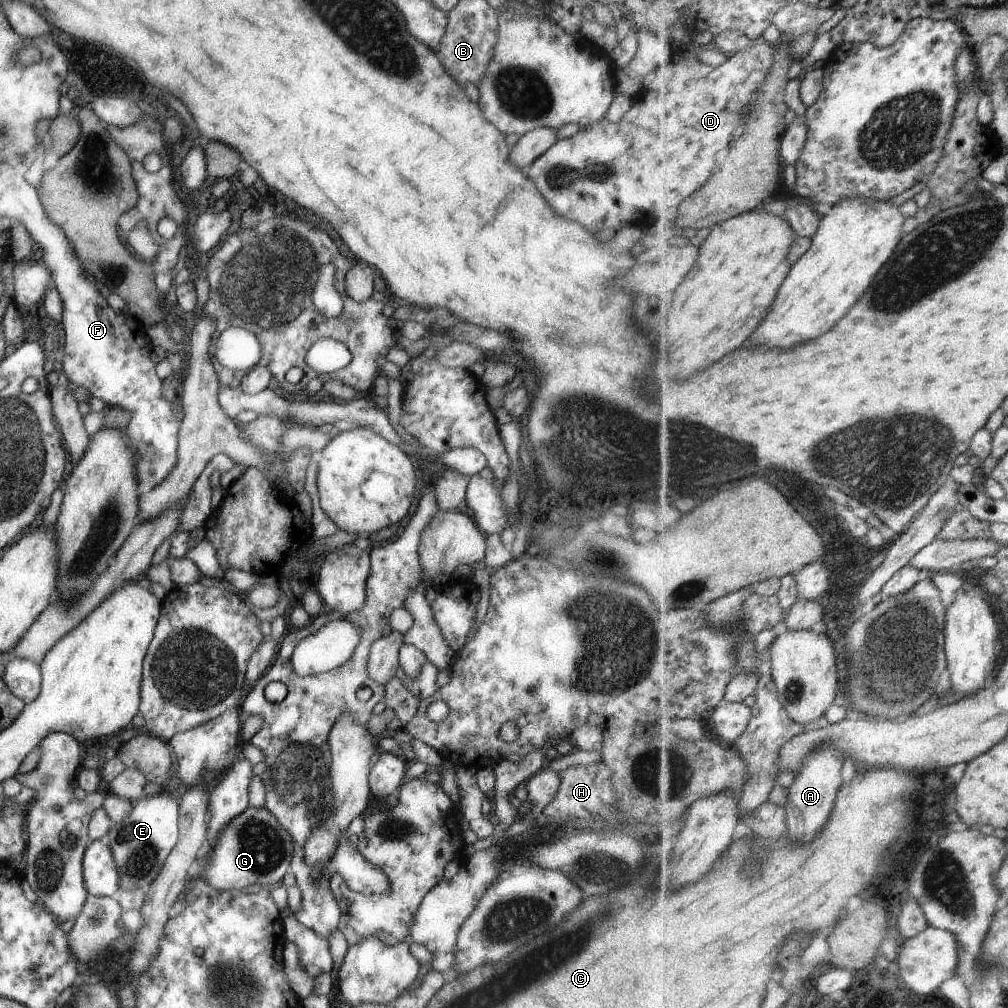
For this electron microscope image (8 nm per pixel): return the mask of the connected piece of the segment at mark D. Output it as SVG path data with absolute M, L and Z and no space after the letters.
M756 44L747 46L745 49L736 53L726 53L725 62L718 67L711 67L695 60L694 57L684 52L676 61L674 61L671 70L658 72L650 77L646 82L641 83L638 92L632 97L629 109L622 114L621 119L617 122L610 122L601 117L599 120L590 122L582 129L579 129L569 138L557 139L545 152L542 152L533 162L527 166L524 173L527 178L535 185L535 188L541 193L541 196L547 201L547 204L557 212L559 216L569 220L581 223L587 232L594 234L603 228L620 229L625 222L633 225L633 212L637 212L639 216L635 216L641 222L647 222L645 218L649 218L649 222L653 225L651 218L655 218L655 223L671 223L680 215L679 208L685 199L688 199L694 192L700 190L705 183L711 178L711 175L719 166L722 155L730 147L730 144L741 136L742 128L746 125L745 114L750 110L750 105L754 100L754 95L761 88L764 80L769 74L772 67L772 51L771 44Z

